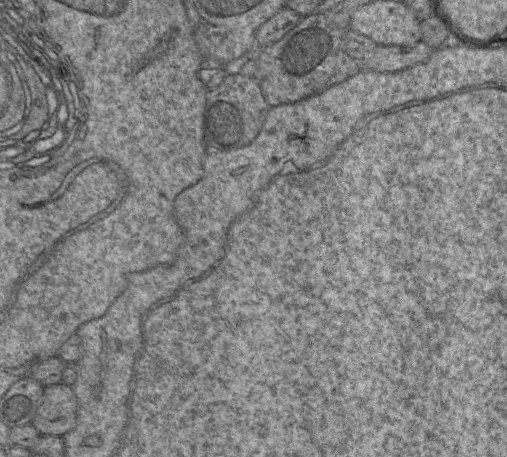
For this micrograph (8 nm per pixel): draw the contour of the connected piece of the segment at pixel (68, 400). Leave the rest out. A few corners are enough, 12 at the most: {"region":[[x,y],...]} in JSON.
{"region":[[63,382],[45,386],[31,424],[62,437],[75,427],[78,400]]}

